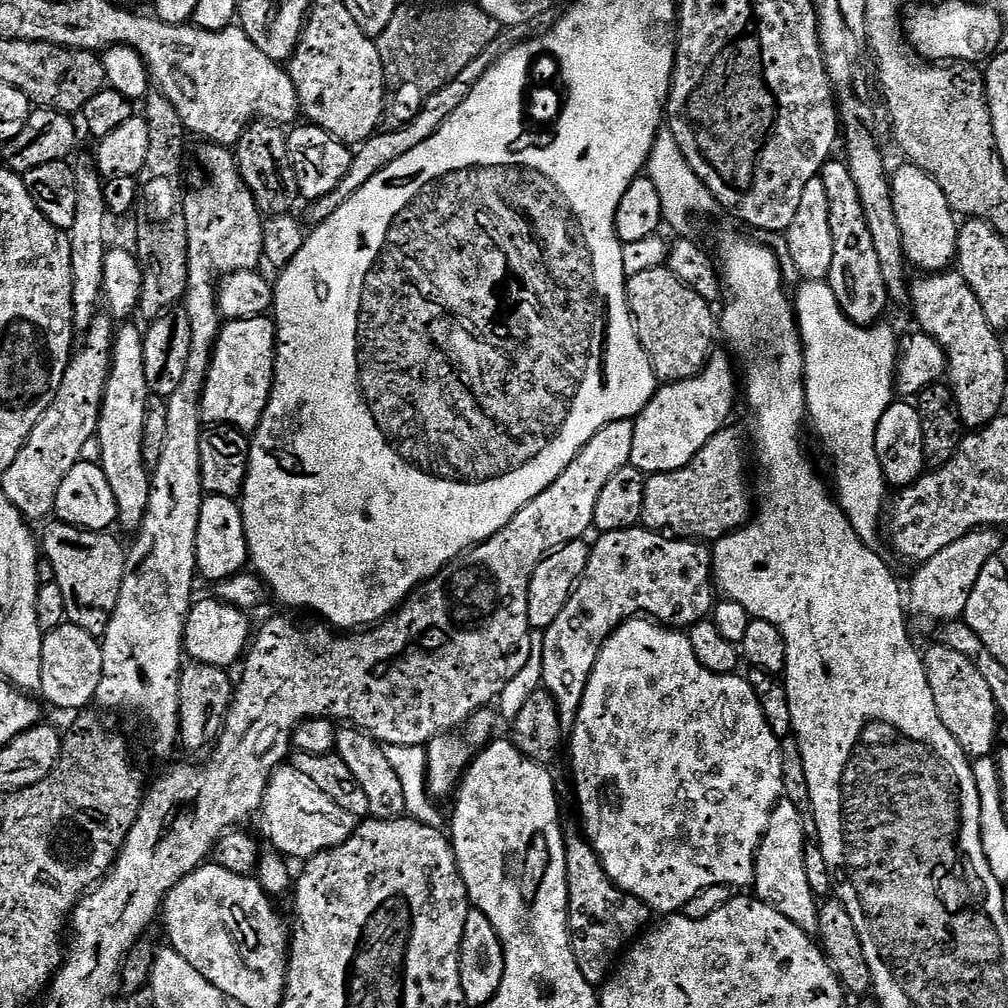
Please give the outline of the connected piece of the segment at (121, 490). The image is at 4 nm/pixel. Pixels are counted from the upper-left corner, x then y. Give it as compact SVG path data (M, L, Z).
M124 332L115 337L107 372L104 401L100 404L100 421L94 424L94 432L96 428L96 436L100 439L98 463L116 499L119 523L121 520L126 527L135 529L148 511L150 487L150 472L144 469L144 403L148 400L149 377L144 366L141 333Z

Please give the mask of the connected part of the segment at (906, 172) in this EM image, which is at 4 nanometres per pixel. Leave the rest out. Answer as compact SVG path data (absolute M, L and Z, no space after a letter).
M904 162L896 173L891 173L890 191L892 209L900 231L900 246L907 263L917 264L918 267L924 268L920 270L928 274L947 269L956 259L958 220L948 207L939 186L915 164Z

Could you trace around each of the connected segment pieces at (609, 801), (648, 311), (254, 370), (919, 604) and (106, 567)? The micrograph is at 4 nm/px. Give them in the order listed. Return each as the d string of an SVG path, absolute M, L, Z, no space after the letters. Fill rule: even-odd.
M631 618L619 623L598 649L581 699L579 719L570 730L570 736L572 780L576 783L576 804L584 819L583 835L591 844L605 875L621 892L640 900L649 910L657 908L660 914L677 911L676 903L683 898L684 888L712 888L715 884L729 884L736 888L732 890L751 889L755 876L754 855L765 823L768 795L777 783L778 776L768 776L768 772L728 772L728 768L716 768L716 764L724 764L724 760L764 760L764 756L752 756L752 752L744 752L744 756L740 756L740 748L770 748L773 743L772 728L760 709L755 690L740 674L724 675L704 669L702 663L695 660L689 637L683 631L673 630L648 618Z
M667 267L648 268L629 278L627 311L630 313L639 347L643 348L648 357L657 381L688 380L704 366L710 354L708 327L711 324L713 327L714 324L714 312L708 307L709 301L674 278Z
M255 316L245 320L230 320L221 327L208 361L208 379L204 382L202 404L216 412L217 424L230 424L241 430L259 424L266 403L264 371L276 355L276 326L271 319Z
M972 530L953 540L942 550L934 553L929 560L923 561L912 576L906 588L906 596L924 616L933 616L936 622L955 620L961 615L968 601L970 590L980 573L980 567L993 555L996 536L992 530Z
M53 519L52 524L44 528L44 533L39 533L38 544L42 549L42 556L48 559L52 567L52 576L56 579L56 588L60 591L60 600L64 603L64 612L67 623L77 624L82 630L93 634L103 633L108 619L118 600L118 590L124 577L125 549L120 549L120 544L114 537L108 536L107 531L92 532L88 528L80 528L77 524L66 524L63 520Z

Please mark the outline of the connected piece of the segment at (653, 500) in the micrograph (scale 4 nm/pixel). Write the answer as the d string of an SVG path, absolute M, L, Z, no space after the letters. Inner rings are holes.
M725 430L717 431L715 434L708 437L707 442L701 444L696 455L684 465L683 468L675 468L672 472L657 472L649 475L643 481L642 503L639 505L639 523L646 529L652 529L653 532L671 534L676 538L691 538L696 542L703 542L707 536L711 538L719 538L729 532L735 532L749 519L750 508L748 512L748 488L744 485L744 448L740 445L740 440L732 432L724 432Z

